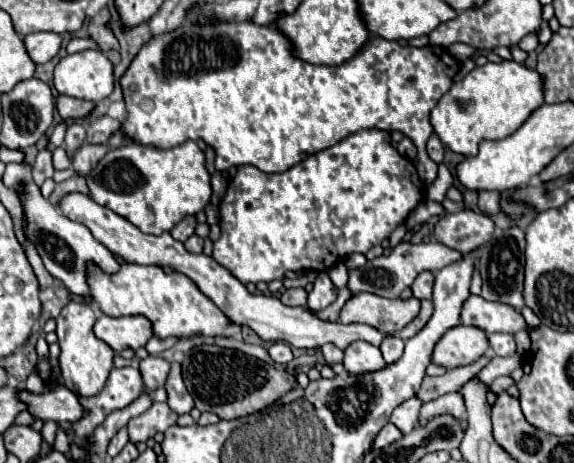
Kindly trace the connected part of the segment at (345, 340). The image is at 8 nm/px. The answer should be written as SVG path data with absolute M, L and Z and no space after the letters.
M70 193L70 195L66 195L60 201L60 209L62 209L62 213L68 219L86 225L100 243L104 243L114 255L122 257L124 261L134 263L134 265L170 267L176 273L186 275L188 279L194 281L194 285L224 315L228 315L228 319L232 319L234 323L240 323L240 325L248 325L264 341L270 341L270 343L284 341L284 343L290 343L292 347L300 347L300 349L314 349L314 347L322 347L326 343L332 343L332 345L336 345L338 349L344 351L354 341L366 341L370 345L380 347L380 343L384 341L384 337L388 337L386 333L382 333L382 331L378 331L374 327L368 327L368 325L356 325L356 323L344 325L344 323L324 321L324 319L316 317L306 307L288 307L288 305L280 303L280 299L276 299L272 295L250 293L226 267L222 267L220 263L216 263L212 257L208 257L204 253L202 255L188 253L180 241L176 241L176 239L170 237L170 233L164 233L164 235L158 235L158 237L156 235L146 235L136 225L132 225L128 219L116 215L108 207L100 207L88 195Z

